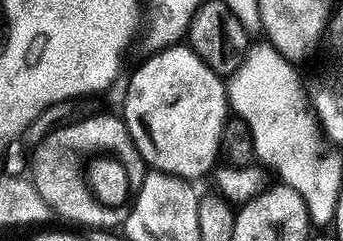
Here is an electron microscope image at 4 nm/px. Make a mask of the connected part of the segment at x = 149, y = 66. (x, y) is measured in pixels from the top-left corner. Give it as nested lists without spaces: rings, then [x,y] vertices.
[[[170,46],[149,55],[153,56],[147,57],[130,74],[129,85],[125,88],[125,128],[130,132],[136,155],[150,169],[197,182],[200,176],[214,171],[213,163],[221,152],[221,131],[231,112],[226,81],[210,70],[207,62],[200,60],[188,46]]]

